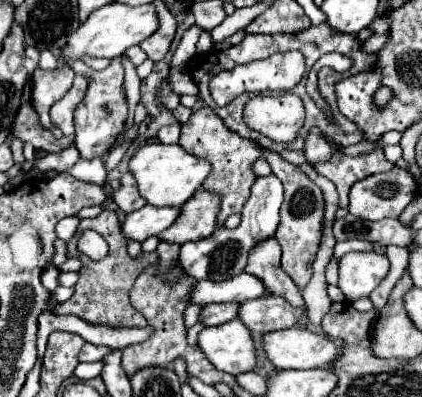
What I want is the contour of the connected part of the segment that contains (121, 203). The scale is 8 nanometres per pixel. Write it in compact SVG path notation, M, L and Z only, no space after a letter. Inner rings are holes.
M125 174L125 176L121 178L121 186L111 192L111 200L113 200L113 202L119 206L119 210L125 212L125 214L135 212L135 210L139 210L141 206L147 204L147 202L139 196L139 192L137 192L137 182L135 182L135 178L133 178L131 174Z

